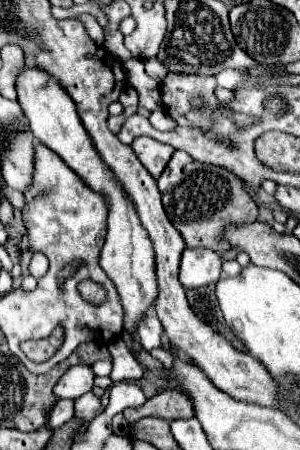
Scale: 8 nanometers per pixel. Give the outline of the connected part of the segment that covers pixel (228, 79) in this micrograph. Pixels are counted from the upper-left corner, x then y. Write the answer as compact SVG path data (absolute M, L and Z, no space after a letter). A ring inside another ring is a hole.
M227 69L227 71L223 71L223 73L217 73L215 75L217 77L217 81L219 81L219 85L221 87L227 87L227 89L241 89L243 87L243 81L245 81L245 73L241 73L241 71L237 71L237 69Z

